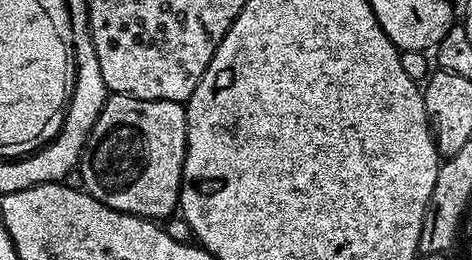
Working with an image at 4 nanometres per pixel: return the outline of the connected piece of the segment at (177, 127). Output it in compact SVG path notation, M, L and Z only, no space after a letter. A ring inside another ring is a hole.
M112 93L104 100L104 108L92 126L92 132L88 134L88 142L78 164L79 182L83 190L110 209L139 215L142 219L164 221L177 210L180 201L187 148L188 112L184 103Z

